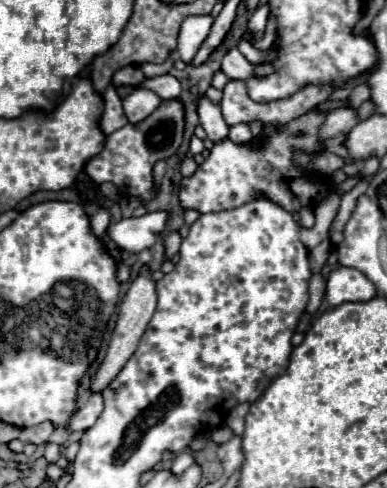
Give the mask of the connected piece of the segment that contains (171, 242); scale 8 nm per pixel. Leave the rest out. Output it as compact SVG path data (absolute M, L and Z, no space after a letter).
M171 232L167 238L165 238L165 246L167 246L167 258L171 258L173 254L179 252L179 246L181 246L181 236L177 232Z

